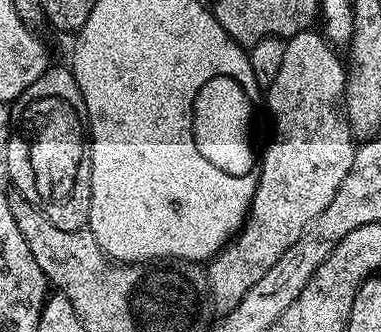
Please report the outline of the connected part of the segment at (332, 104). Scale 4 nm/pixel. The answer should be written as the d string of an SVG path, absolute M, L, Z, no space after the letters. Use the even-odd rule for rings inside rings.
M307 30L289 37L285 46L280 70L269 81L270 93L266 96L270 116L274 119L275 140L267 146L263 156L261 153L258 185L250 203L250 211L237 236L219 250L208 264L212 300L222 314L231 312L240 298L244 298L244 294L248 294L248 290L252 290L252 286L256 286L256 282L260 282L260 278L264 278L264 274L268 274L268 270L280 262L280 254L284 254L288 246L305 234L315 218L328 210L328 202L336 198L336 192L352 170L356 137L340 107L346 95L347 69L342 69L341 62L334 54L335 49L317 31Z

